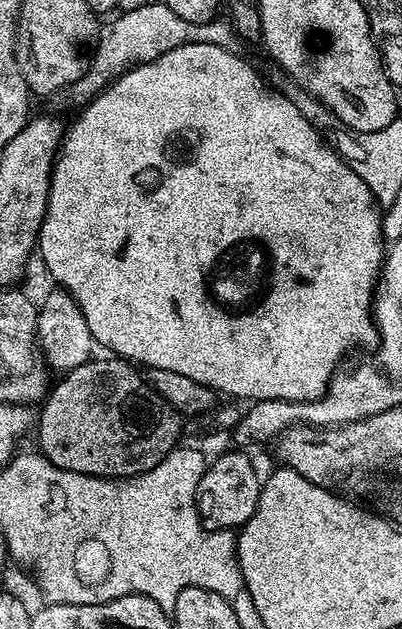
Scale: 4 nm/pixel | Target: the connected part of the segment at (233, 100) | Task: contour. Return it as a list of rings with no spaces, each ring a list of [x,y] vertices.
[[[187,43],[183,47],[175,47],[163,55],[159,55],[153,61],[143,61],[139,65],[134,65],[132,69],[126,69],[116,81],[110,81],[108,87],[101,92],[94,101],[90,101],[78,112],[78,117],[73,122],[68,122],[61,138],[61,147],[57,155],[57,162],[53,164],[53,174],[51,175],[51,187],[49,188],[49,198],[47,199],[47,211],[41,224],[41,231],[37,235],[37,249],[41,261],[45,264],[45,269],[58,281],[60,288],[69,293],[75,303],[79,303],[79,311],[83,311],[83,319],[87,319],[87,327],[91,327],[91,335],[98,346],[101,345],[110,354],[116,355],[130,363],[136,363],[146,370],[162,369],[163,371],[175,371],[178,375],[187,375],[187,379],[195,379],[195,383],[203,383],[211,387],[218,394],[229,399],[239,399],[246,397],[246,402],[270,401],[279,399],[280,401],[313,401],[316,397],[324,397],[329,381],[332,380],[335,370],[342,364],[345,352],[352,345],[376,346],[379,338],[377,327],[373,316],[373,306],[375,304],[375,290],[377,282],[381,276],[381,266],[383,264],[383,238],[381,236],[382,210],[376,201],[373,200],[371,191],[355,171],[351,171],[348,163],[337,154],[332,144],[313,126],[303,119],[303,115],[291,103],[291,99],[284,97],[277,92],[268,80],[265,81],[237,54],[233,49],[215,47],[211,43]]]

